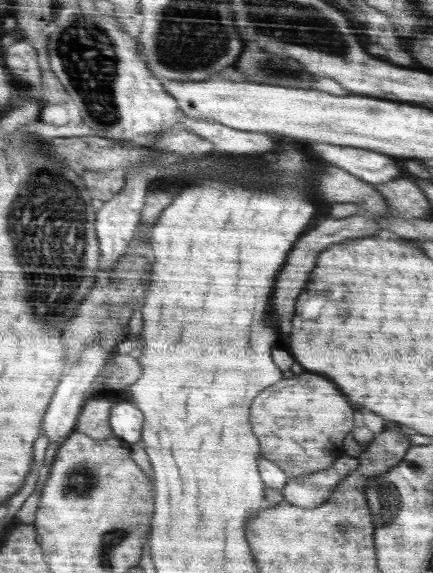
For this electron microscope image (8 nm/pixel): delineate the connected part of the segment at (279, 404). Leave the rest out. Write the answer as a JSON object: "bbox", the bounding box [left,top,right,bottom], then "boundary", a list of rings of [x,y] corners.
{"bbox":[251,371,353,477],"boundary":[[[303,371],[299,375],[285,378],[277,382],[275,386],[268,387],[252,403],[251,417],[252,427],[256,438],[260,442],[260,450],[263,457],[281,468],[288,477],[309,477],[315,471],[329,469],[335,459],[344,453],[343,439],[353,429],[353,409],[345,401],[345,397],[337,391],[337,387],[329,381],[325,381],[319,375],[309,375]]]}

